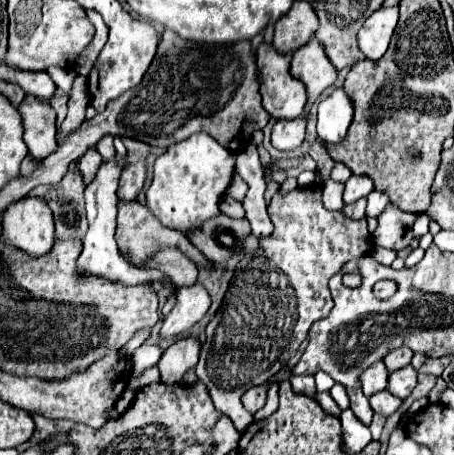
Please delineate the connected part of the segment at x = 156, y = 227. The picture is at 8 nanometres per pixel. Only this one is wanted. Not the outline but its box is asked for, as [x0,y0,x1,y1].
[116,199,212,269]

